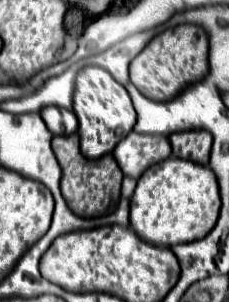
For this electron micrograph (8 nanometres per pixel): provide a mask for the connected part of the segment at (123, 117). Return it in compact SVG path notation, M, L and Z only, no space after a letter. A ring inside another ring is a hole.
M85 66L79 70L75 78L75 94L73 94L73 112L79 120L79 136L81 150L87 158L101 158L107 152L113 152L117 142L133 130L135 110L127 90L103 68Z

